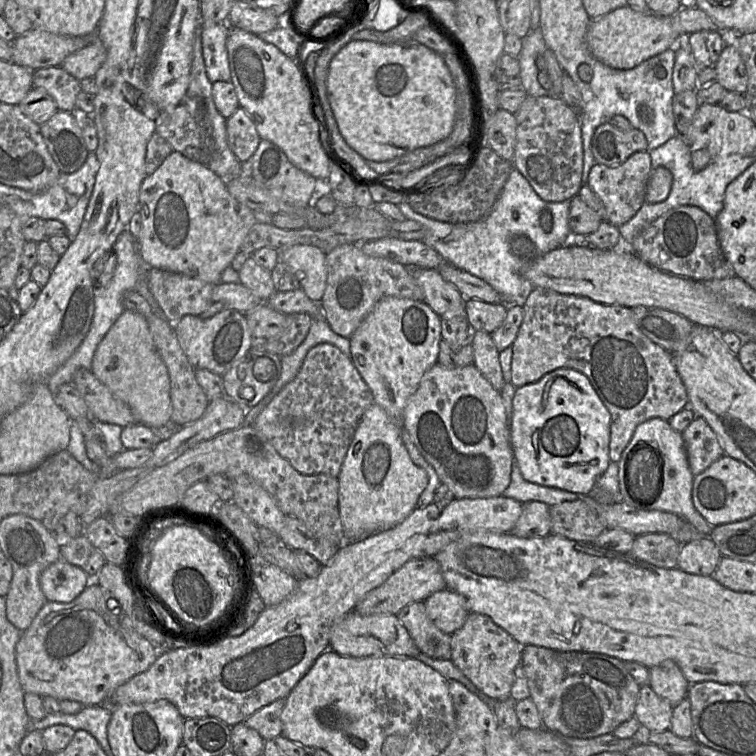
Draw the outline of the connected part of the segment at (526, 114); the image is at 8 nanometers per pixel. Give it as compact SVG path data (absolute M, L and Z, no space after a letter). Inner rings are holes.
M527 95L515 112L517 123L513 166L546 202L562 202L578 195L582 187L584 150L578 112L561 98Z

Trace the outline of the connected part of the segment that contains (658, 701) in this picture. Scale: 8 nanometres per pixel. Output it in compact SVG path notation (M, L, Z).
M641 686L635 708L635 717L642 727L641 733L661 733L670 730L674 706L658 696L650 686Z

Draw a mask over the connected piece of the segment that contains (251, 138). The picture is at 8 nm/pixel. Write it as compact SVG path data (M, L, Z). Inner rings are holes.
M241 107L226 120L226 133L231 151L240 162L248 163L261 138L253 121Z

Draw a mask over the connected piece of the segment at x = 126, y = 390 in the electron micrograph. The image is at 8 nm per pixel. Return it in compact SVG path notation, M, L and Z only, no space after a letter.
M125 310L98 345L92 360L92 372L112 394L131 409L136 422L151 428L171 420L170 379L149 330L146 318Z

